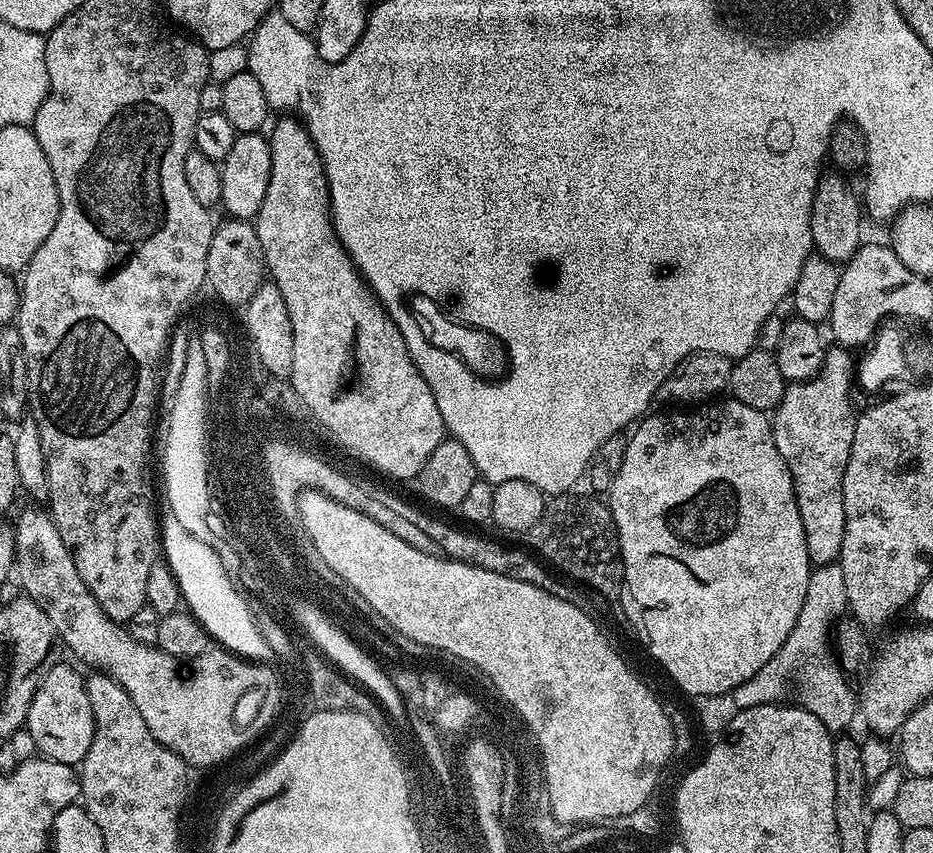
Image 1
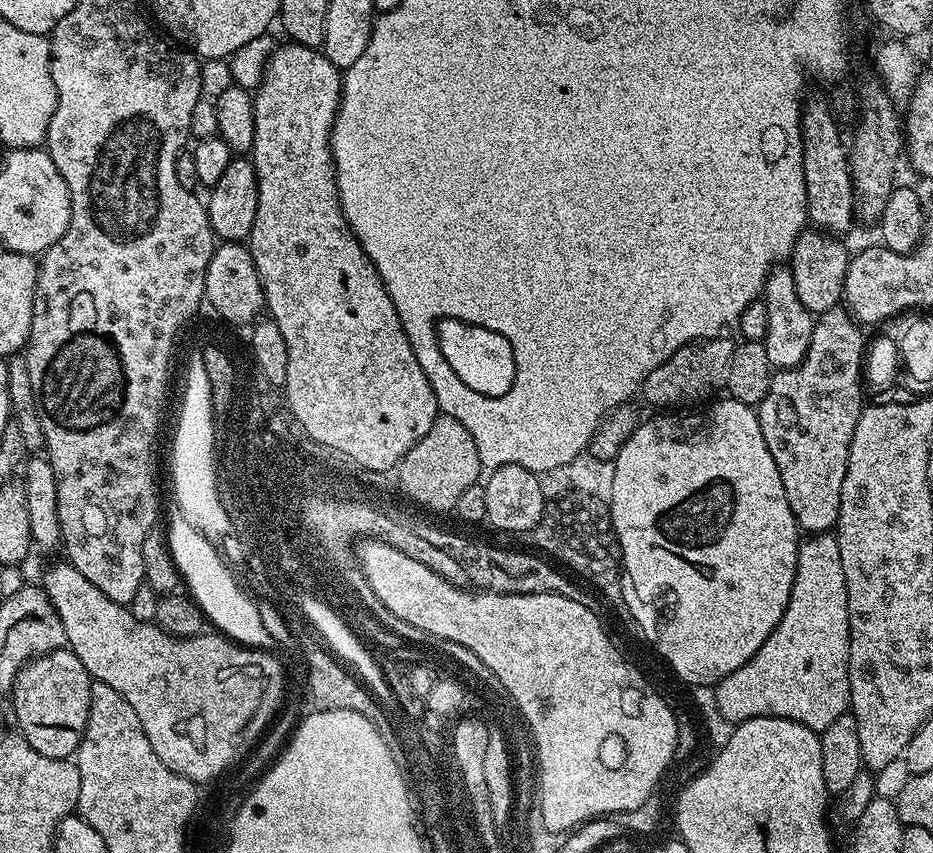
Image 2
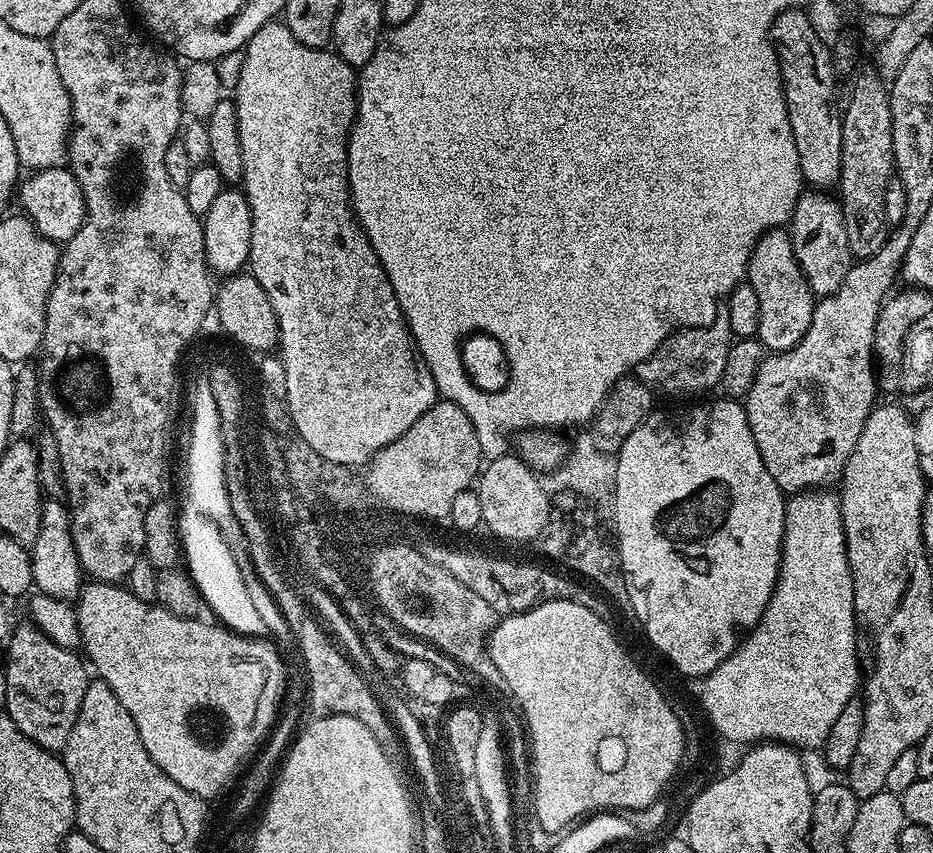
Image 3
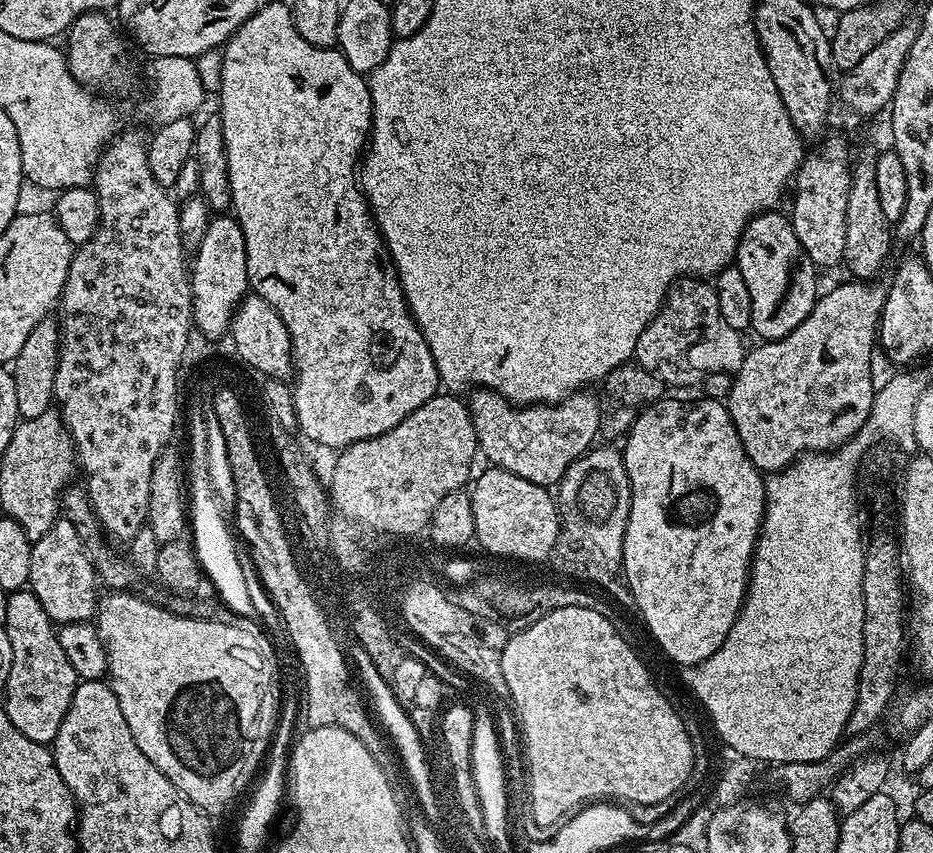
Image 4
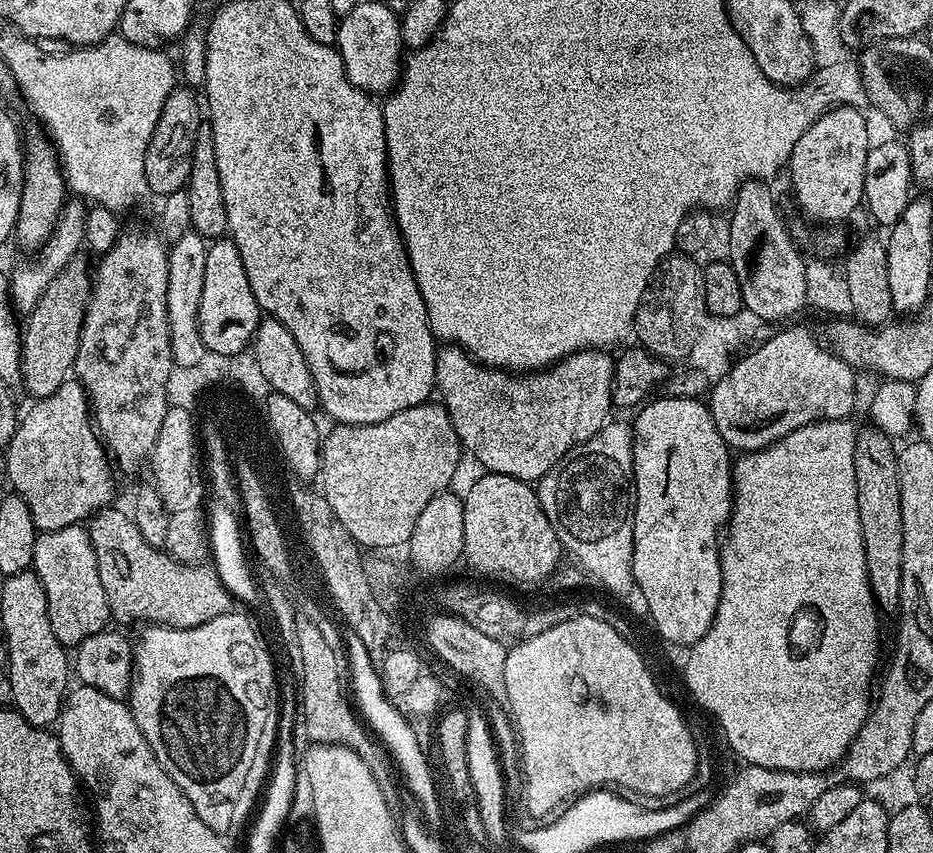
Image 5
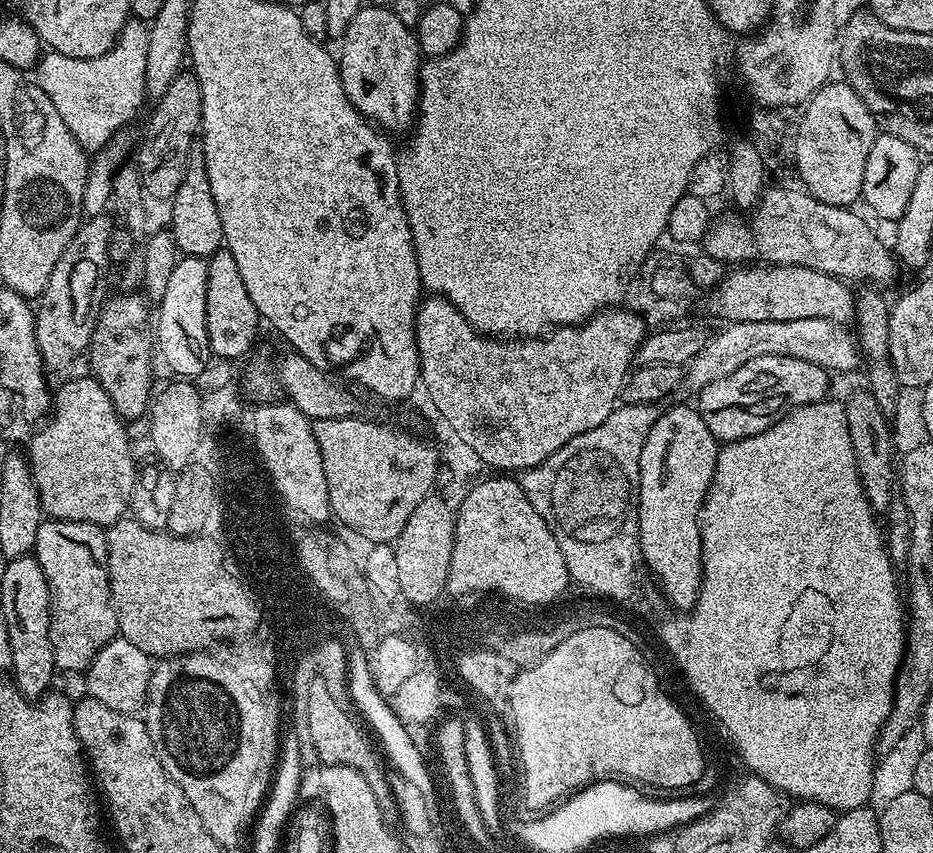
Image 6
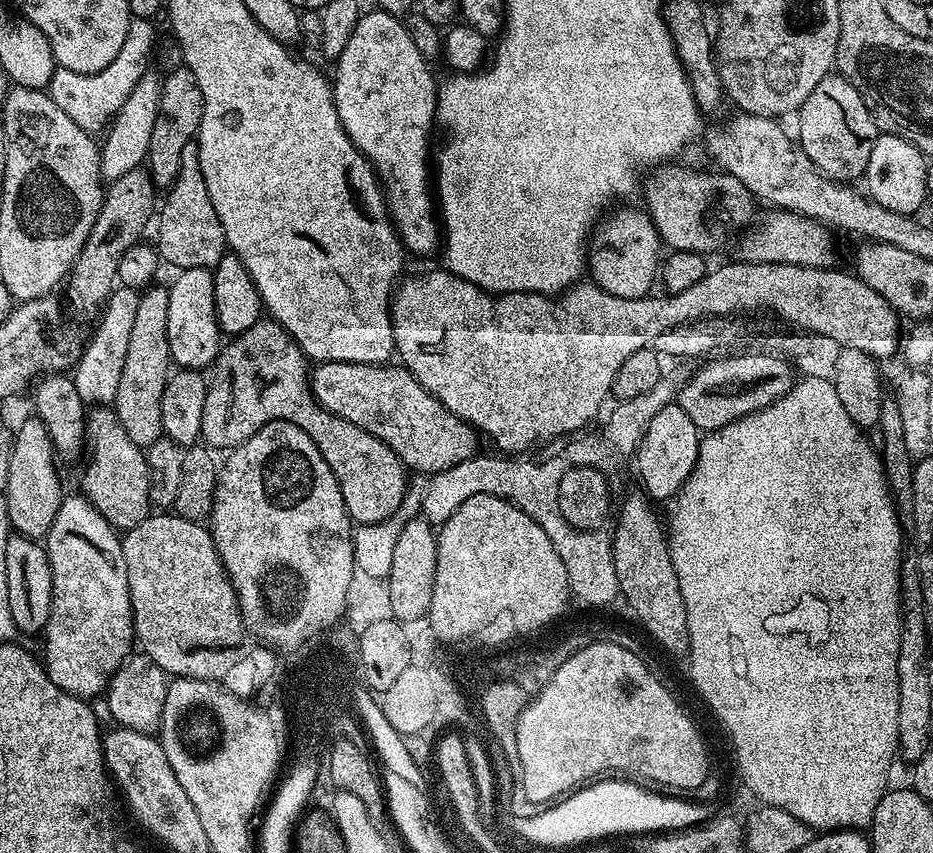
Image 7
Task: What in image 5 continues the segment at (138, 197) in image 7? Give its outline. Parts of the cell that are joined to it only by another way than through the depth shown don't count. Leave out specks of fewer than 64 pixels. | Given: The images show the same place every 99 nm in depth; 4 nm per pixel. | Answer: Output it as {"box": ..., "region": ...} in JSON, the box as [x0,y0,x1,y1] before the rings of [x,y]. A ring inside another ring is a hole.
{"box":[20,258,93,400],"region":[[[73,258],[46,286],[42,298],[34,306],[32,312],[27,313],[26,323],[22,328],[20,342],[20,379],[23,391],[28,391],[32,398],[41,400],[62,382],[66,382],[76,367],[78,342],[84,321],[84,312],[88,309],[88,300],[92,297],[93,273],[90,264],[81,258]]]}

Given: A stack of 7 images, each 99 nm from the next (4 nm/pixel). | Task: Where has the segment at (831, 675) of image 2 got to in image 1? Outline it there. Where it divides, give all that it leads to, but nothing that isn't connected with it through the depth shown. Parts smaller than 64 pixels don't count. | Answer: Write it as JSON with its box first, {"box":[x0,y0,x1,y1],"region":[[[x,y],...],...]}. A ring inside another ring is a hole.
{"box":[730,563,858,734],"region":[[[839,563],[813,567],[810,586],[806,590],[806,602],[802,602],[802,614],[798,614],[798,622],[794,630],[790,630],[790,638],[782,642],[782,650],[778,650],[778,654],[774,654],[774,658],[770,658],[770,662],[766,662],[766,666],[762,666],[762,670],[754,674],[754,678],[742,682],[742,686],[738,686],[730,694],[737,709],[779,704],[791,701],[793,699],[791,696],[796,696],[795,703],[803,706],[810,714],[814,714],[814,718],[821,720],[828,727],[829,732],[840,734],[848,730],[852,719],[857,719],[858,716],[858,696],[853,685],[852,688],[848,685],[849,677],[840,667],[840,661],[830,647],[830,633],[837,621],[845,615],[847,607],[846,578],[842,578]]]}

